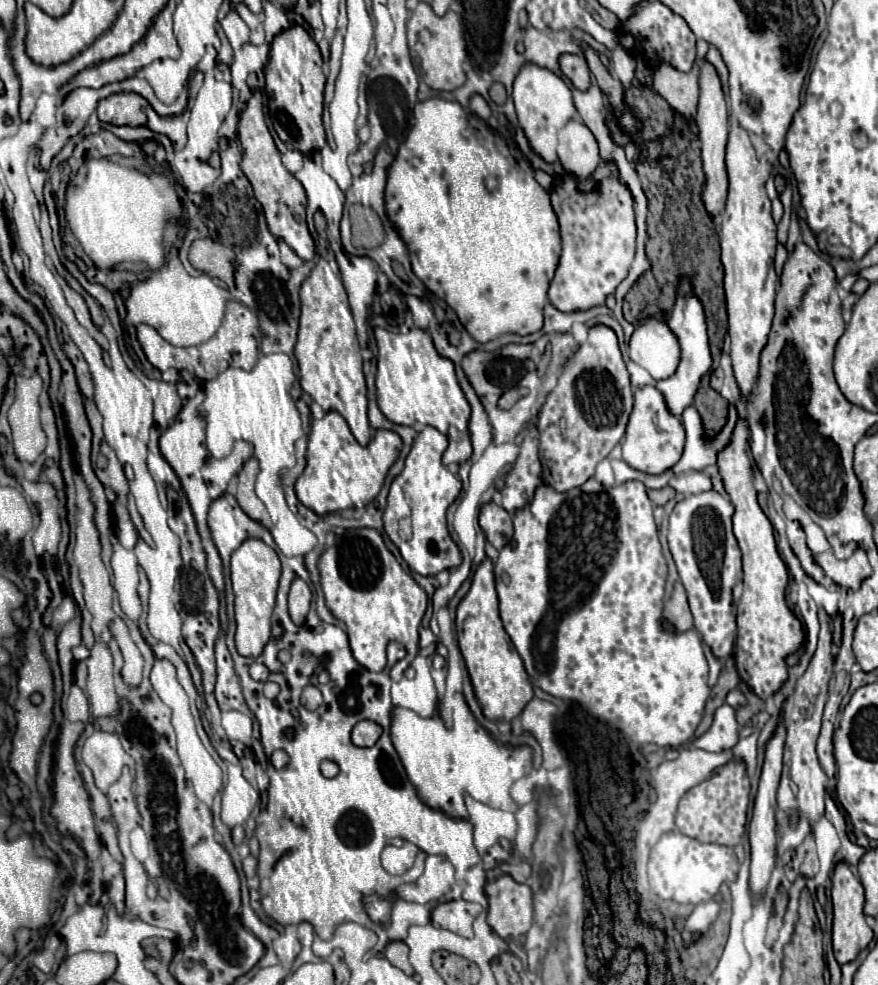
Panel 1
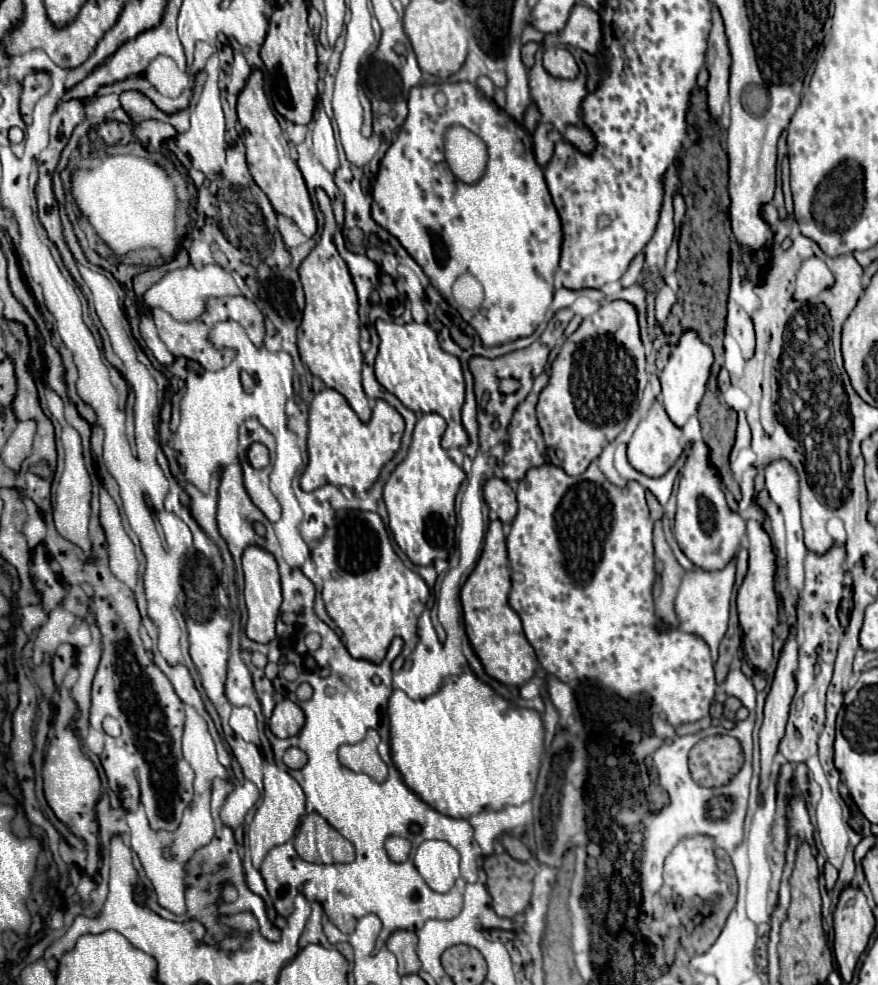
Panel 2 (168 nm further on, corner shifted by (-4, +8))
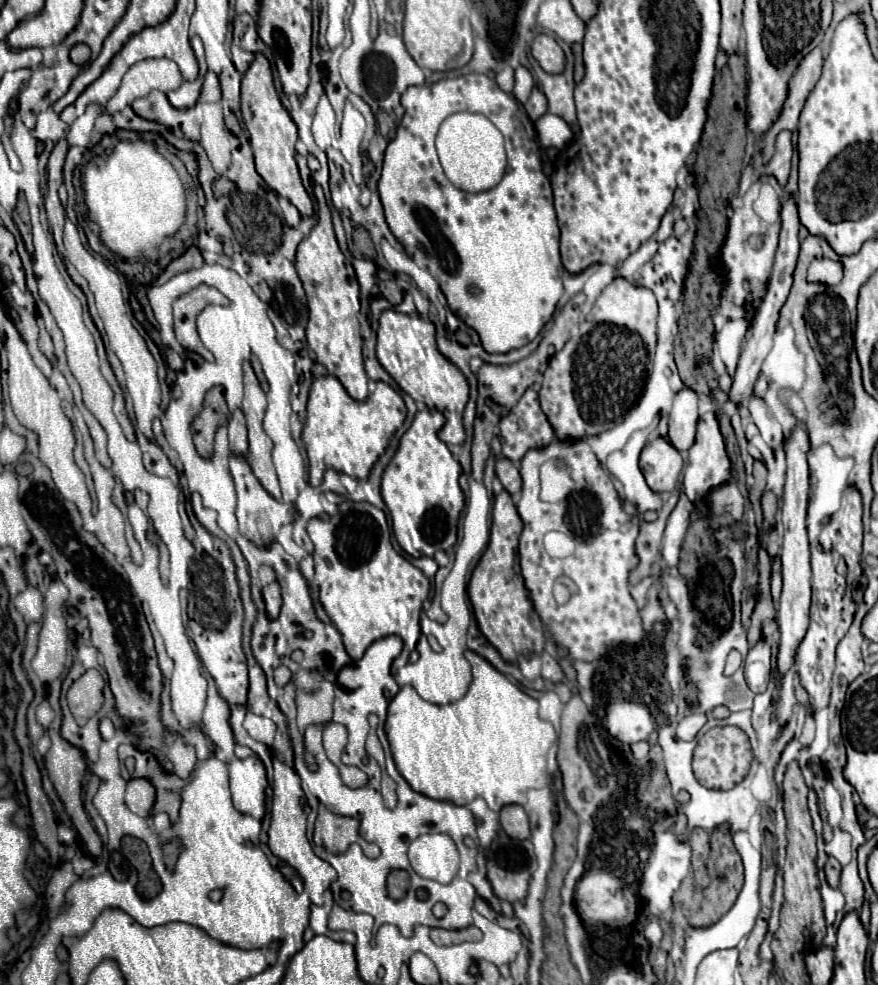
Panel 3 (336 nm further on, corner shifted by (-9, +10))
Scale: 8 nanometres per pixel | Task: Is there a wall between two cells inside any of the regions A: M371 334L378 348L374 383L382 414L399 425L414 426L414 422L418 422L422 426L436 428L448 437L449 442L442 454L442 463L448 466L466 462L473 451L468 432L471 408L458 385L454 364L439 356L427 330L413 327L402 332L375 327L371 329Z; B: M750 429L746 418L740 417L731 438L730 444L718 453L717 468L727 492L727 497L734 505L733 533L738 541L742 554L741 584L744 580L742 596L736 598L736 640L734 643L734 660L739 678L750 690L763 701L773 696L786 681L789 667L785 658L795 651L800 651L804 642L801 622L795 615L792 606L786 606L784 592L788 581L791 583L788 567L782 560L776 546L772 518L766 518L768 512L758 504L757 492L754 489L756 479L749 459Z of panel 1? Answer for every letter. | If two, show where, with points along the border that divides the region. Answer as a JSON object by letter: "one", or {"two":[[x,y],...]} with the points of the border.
{"A":"one","B":"one"}

